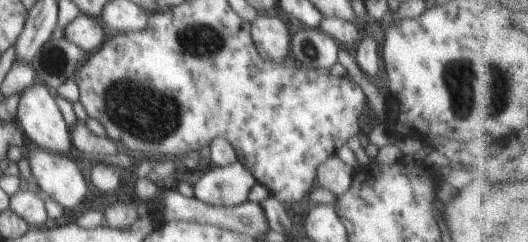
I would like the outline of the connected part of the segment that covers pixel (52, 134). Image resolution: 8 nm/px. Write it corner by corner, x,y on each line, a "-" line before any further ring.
39,81
31,87
25,87
21,91
19,107
17,107
18,127
35,143
39,148
48,152
74,156
74,147
71,143
71,128
67,127
65,118
55,101
55,96
51,95
49,88

